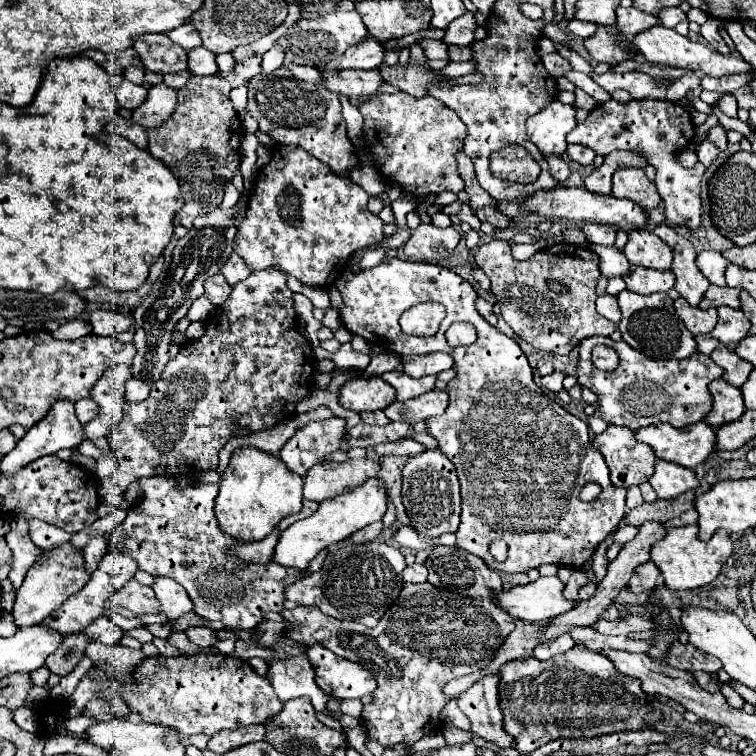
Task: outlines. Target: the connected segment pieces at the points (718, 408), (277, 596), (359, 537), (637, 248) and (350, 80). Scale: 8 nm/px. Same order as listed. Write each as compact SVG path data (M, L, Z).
M718 378L710 384L710 392L714 396L712 412L704 418L710 426L718 428L722 424L736 422L744 414L744 402L742 402L742 392L734 386L730 386L726 380Z
M168 476L138 478L138 484L142 488L142 504L127 511L122 536L116 538L112 548L132 556L140 570L152 576L170 576L182 584L198 616L220 620L230 630L250 630L264 620L264 614L284 610L286 576L308 576L304 570L286 568L278 562L240 562L226 552L228 546L238 546L238 540L224 534L216 520L214 500L218 484L198 482L176 488Z
M376 522L376 524L370 524L368 528L362 528L360 532L356 532L356 536L350 536L350 540L354 544L364 544L364 542L372 542L376 540L376 536L380 534L382 530L382 522Z
M632 230L628 234L624 254L630 264L644 268L668 270L672 264L672 250L654 232L648 230Z
M320 70L324 88L350 96L350 94L376 94L384 82L376 70Z

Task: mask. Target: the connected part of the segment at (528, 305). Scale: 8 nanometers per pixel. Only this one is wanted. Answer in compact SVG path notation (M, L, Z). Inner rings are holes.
M495 239L474 252L476 266L490 278L492 294L498 300L506 324L538 350L570 354L570 350L590 336L608 336L618 330L618 324L606 320L596 312L596 282L600 278L598 256L572 244L556 244L544 248L526 262L516 260L507 241ZM546 280L560 280L568 286L566 296L548 292Z

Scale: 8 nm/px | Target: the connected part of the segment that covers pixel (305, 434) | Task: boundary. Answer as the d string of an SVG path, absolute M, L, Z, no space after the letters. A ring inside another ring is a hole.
M342 418L308 422L306 426L298 428L296 434L284 444L280 458L292 472L304 476L308 468L338 450L340 438L344 434L344 424L346 422Z

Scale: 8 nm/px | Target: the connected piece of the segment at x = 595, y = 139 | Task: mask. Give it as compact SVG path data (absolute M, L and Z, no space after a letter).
M608 100L598 104L590 116L576 124L576 128L568 134L568 142L582 144L592 148L596 154L610 154L612 150L624 148L644 154L648 164L656 169L656 188L664 204L664 216L670 224L696 230L700 226L700 178L704 174L704 166L696 166L692 170L682 168L676 162L676 152L684 150L694 136L692 118L682 104L674 104L668 100L630 100L626 104Z

